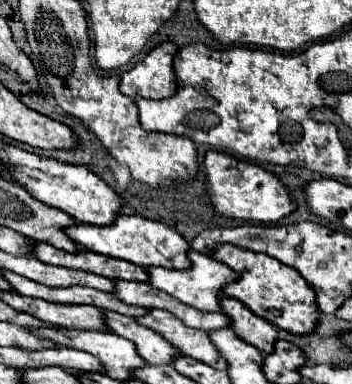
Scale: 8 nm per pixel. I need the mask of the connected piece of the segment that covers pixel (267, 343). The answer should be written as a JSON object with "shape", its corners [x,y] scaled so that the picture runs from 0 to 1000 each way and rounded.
{"shape":[[[634,773],[628,794],[634,794],[634,815],[656,826],[656,857],[673,862],[673,872],[690,888],[707,888],[747,919],[776,919],[776,898],[793,883],[793,857],[781,846],[753,841],[685,784]]]}

